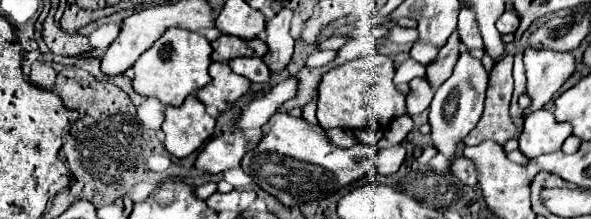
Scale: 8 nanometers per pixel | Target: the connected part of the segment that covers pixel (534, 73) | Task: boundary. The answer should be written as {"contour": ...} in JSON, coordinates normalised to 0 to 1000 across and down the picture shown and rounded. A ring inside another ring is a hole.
{"contour":[[[888,237],[885,283],[892,338],[892,429],[902,457],[888,521],[919,493],[973,320],[970,247]]]}

